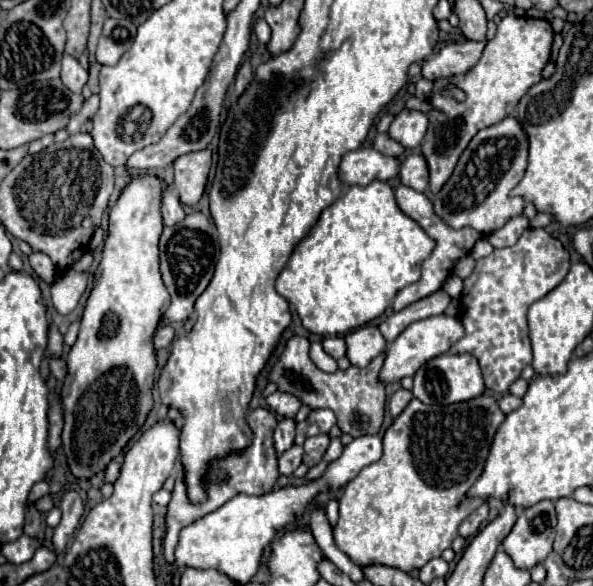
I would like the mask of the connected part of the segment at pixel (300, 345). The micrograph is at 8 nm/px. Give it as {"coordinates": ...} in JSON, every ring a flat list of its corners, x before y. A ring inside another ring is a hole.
{"coordinates":[[304,336,288,338,282,354,276,358,268,372,268,380,276,384,280,392,296,396,302,404,312,410,330,408,338,418,338,428,352,438,364,434,378,434,384,420,384,384,378,380,380,366,384,362,384,354,374,358,366,368,350,366,348,370,338,370,334,374,322,372,310,358,310,340]]}

